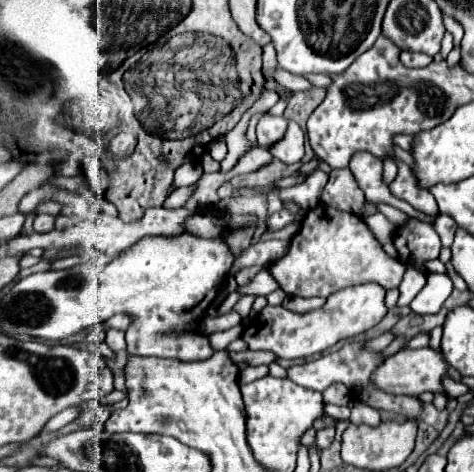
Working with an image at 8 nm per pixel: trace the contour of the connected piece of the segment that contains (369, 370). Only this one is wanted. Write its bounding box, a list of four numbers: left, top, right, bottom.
[287,342,423,420]

